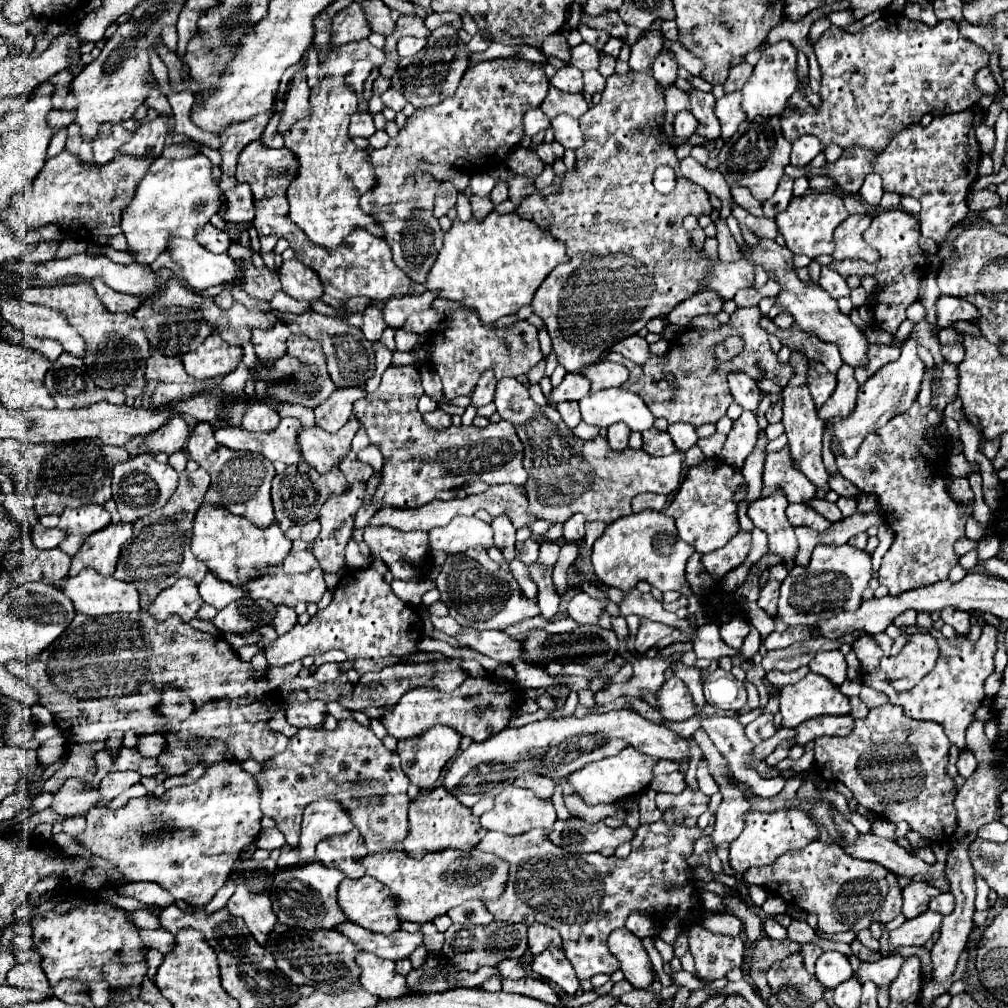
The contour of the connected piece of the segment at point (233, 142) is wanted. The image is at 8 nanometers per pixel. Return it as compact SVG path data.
M273 112L267 114L259 114L255 118L251 118L251 122L237 122L237 126L231 126L223 132L223 136L219 136L221 140L221 172L225 176L235 176L235 166L237 166L237 158L241 154L241 150L251 144L253 140L259 140L265 132L265 126L269 122Z

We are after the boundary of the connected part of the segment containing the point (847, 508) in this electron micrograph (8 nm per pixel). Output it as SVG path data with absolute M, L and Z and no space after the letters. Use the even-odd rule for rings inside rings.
M841 496L837 500L837 506L843 512L843 516L851 516L857 510L857 498L855 496Z

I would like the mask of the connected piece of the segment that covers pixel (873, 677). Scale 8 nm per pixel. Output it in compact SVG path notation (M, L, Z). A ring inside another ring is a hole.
M985 624L979 640L969 640L967 636L957 634L955 642L951 644L947 638L941 636L941 658L937 666L931 670L913 689L907 692L895 692L889 680L885 678L881 668L863 668L863 684L871 686L875 690L881 690L891 696L893 704L899 704L905 710L905 716L915 718L915 720L929 720L929 722L939 722L945 728L945 734L951 742L951 746L957 746L959 750L967 748L965 742L965 730L969 724L975 720L975 710L983 704L985 690L983 684L989 674L995 670L993 656L997 652L997 640L999 640L999 630Z

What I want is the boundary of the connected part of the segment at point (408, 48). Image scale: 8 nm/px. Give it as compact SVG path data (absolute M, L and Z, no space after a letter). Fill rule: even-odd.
M401 38L397 44L399 56L415 56L427 44L425 38Z

